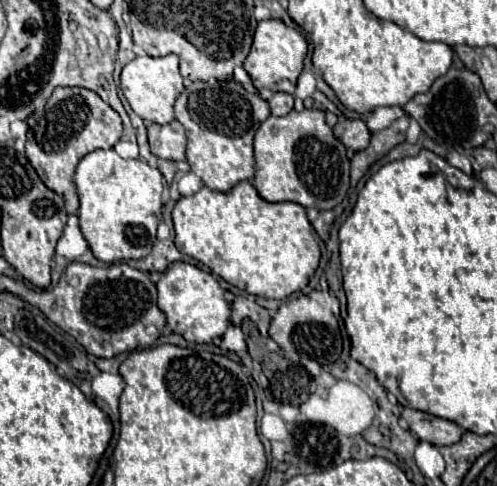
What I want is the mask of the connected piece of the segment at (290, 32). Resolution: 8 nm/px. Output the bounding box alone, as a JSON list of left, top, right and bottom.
[243,20,307,94]

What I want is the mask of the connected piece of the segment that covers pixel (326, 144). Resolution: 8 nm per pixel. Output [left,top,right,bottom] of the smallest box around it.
[251,110,349,210]

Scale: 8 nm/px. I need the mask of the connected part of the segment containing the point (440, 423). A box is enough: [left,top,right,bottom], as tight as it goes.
[401,408,461,446]

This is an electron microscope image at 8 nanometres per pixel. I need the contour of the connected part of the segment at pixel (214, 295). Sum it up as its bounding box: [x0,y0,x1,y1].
[157,262,231,344]

